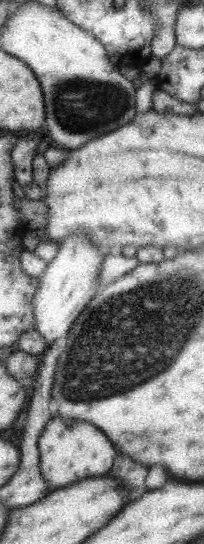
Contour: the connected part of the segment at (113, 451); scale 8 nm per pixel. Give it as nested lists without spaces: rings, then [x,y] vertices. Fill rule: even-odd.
[[[62,416],[52,417],[39,438],[42,478],[48,482],[51,490],[64,488],[84,478],[106,476],[111,471],[117,454],[118,450],[114,442],[98,426]]]

